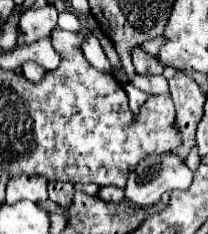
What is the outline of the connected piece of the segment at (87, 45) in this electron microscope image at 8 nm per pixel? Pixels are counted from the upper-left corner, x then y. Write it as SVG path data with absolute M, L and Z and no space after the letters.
M92 34L85 36L81 48L88 62L96 69L103 72L110 72L112 70L112 66L103 51L99 40Z

